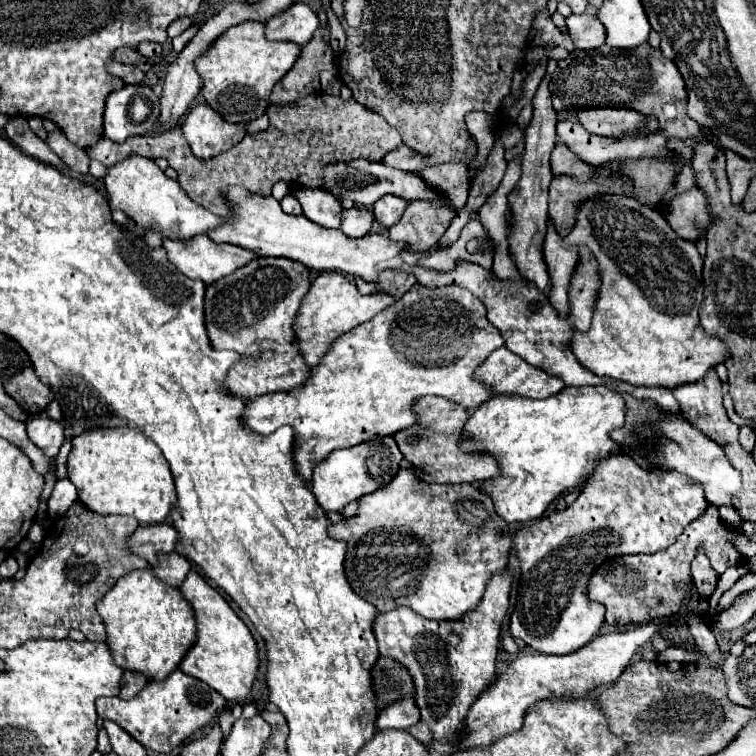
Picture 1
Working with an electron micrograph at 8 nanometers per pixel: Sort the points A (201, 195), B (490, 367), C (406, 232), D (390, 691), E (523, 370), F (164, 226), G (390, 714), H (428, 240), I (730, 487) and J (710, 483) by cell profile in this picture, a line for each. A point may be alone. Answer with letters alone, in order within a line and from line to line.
A
B E
C H
D
F
G
I J

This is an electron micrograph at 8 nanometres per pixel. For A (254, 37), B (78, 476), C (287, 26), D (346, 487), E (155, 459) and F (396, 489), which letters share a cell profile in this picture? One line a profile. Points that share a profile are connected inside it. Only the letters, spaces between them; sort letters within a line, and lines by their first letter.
A
B E
C
D
F

